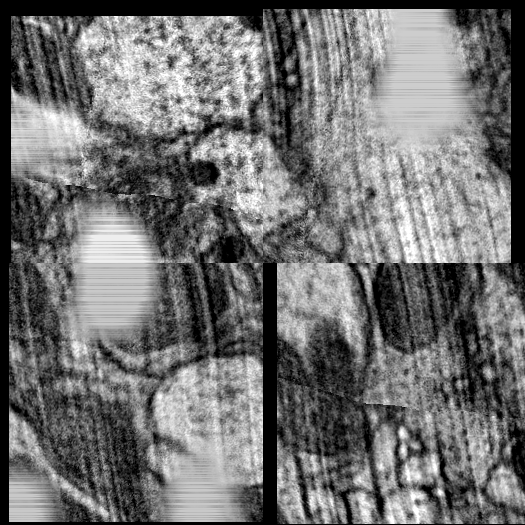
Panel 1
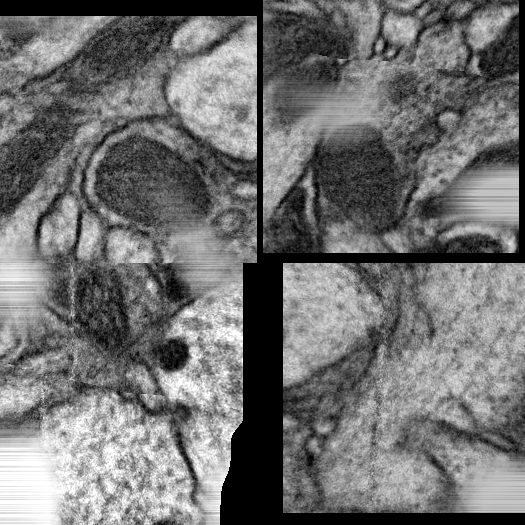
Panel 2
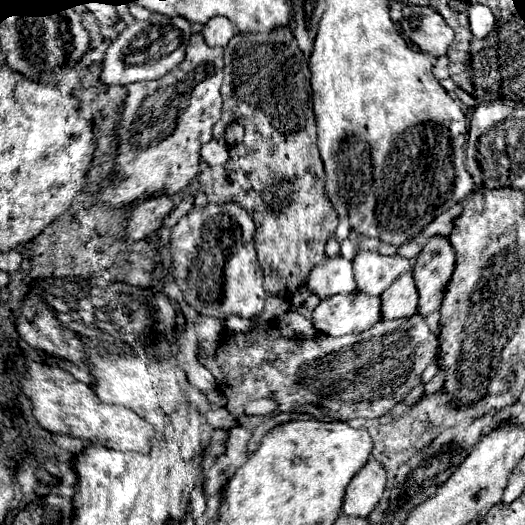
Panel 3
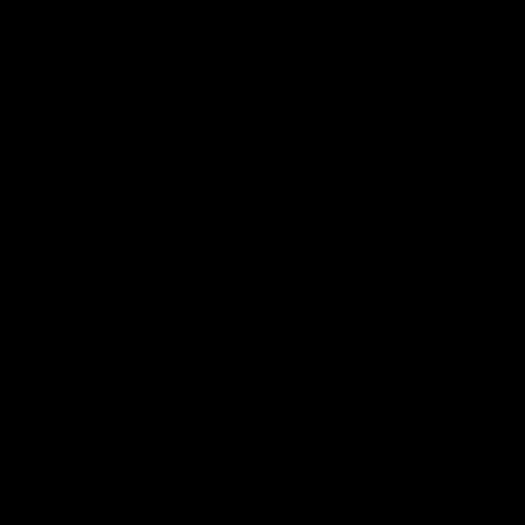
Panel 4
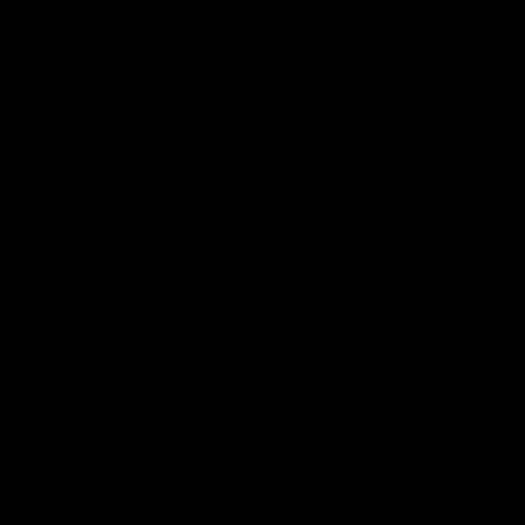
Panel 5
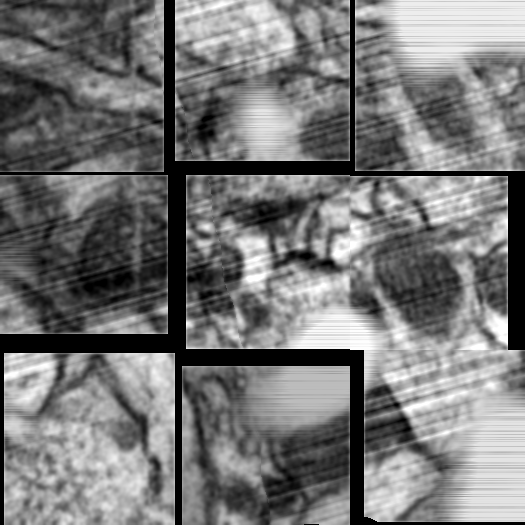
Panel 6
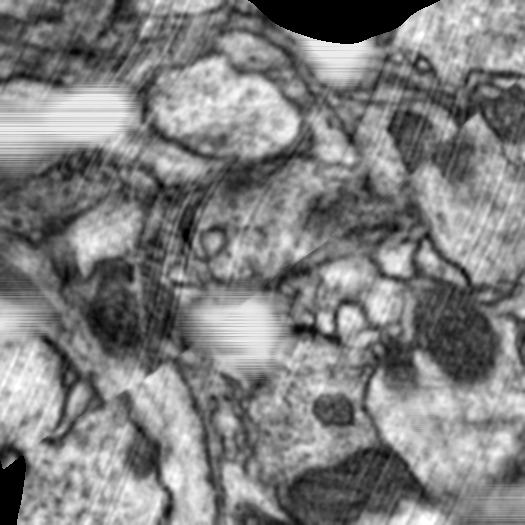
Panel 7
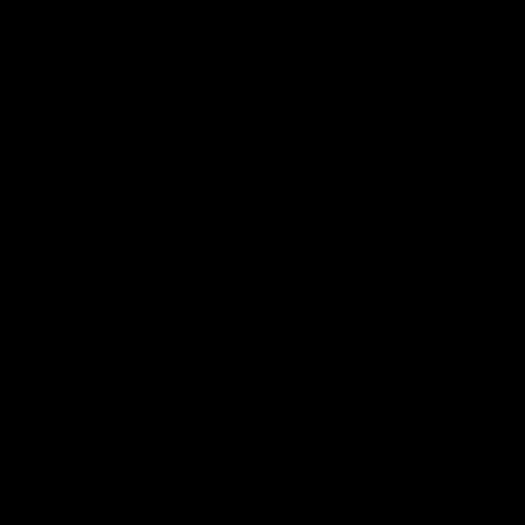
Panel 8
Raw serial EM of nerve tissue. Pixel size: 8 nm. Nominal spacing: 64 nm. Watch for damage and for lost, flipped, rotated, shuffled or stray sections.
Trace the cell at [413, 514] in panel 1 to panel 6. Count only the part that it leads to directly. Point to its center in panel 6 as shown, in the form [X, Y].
[340, 215]

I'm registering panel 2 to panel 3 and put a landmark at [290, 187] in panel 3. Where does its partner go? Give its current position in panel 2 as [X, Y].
[381, 90]

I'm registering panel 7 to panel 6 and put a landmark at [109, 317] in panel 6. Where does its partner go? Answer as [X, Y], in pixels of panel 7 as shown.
[119, 375]

